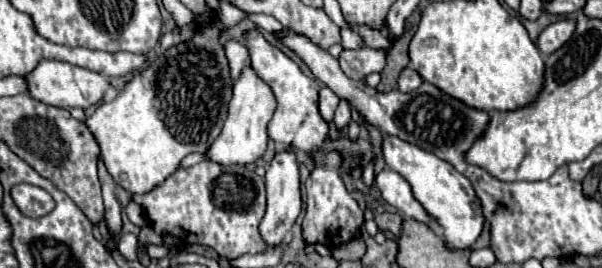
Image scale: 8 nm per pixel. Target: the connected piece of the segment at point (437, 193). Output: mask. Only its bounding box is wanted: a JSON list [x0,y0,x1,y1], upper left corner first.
[383,136,485,248]

